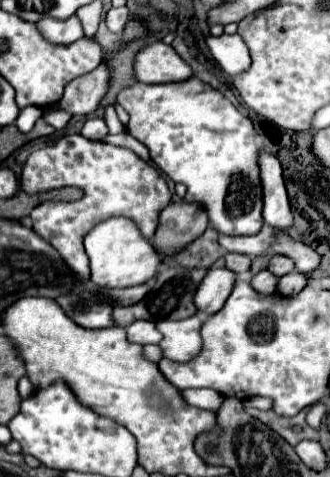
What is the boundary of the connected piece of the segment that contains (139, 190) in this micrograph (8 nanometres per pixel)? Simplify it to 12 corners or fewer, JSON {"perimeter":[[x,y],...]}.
{"perimeter":[[82,135],[34,151],[28,195],[74,185],[32,229],[78,281],[90,277],[84,237],[126,217],[150,239],[172,193],[134,151]]}

